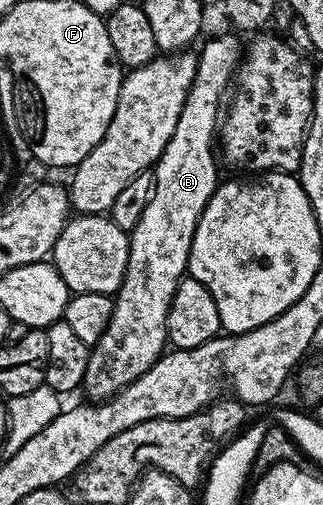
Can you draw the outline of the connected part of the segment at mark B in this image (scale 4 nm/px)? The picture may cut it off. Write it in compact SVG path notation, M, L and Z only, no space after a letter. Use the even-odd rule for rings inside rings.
M230 33L212 38L203 47L202 53L197 54L198 70L180 111L176 131L172 131L172 139L168 139L153 166L152 203L144 207L140 223L136 223L129 234L130 254L128 267L124 271L124 283L114 297L114 310L104 335L100 335L91 348L88 371L84 371L84 393L90 396L87 398L91 402L107 401L128 387L128 383L140 379L140 375L144 375L144 371L148 371L148 367L152 367L152 363L156 363L167 348L166 316L178 284L188 273L192 235L208 199L212 199L220 184L220 161L216 156L220 106L244 57L243 42L238 42L233 37L235 34Z

